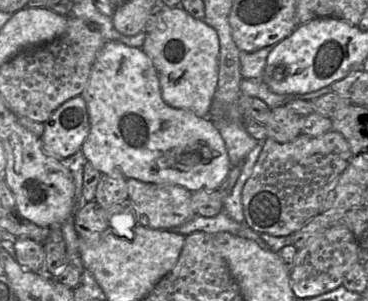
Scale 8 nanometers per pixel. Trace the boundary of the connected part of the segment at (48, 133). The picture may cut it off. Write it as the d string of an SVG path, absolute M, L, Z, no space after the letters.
M82 95L60 105L44 122L41 137L43 150L49 156L65 159L77 151L90 131L89 115Z

